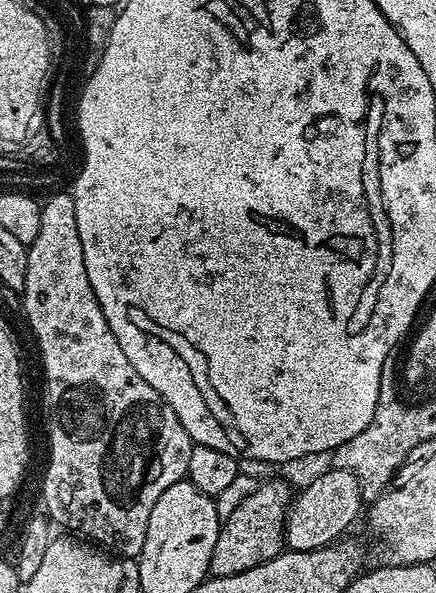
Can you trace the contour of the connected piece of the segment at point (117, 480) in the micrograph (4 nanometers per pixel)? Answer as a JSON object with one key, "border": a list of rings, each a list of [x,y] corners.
{"border":[[[52,193],[46,195],[49,205],[42,208],[39,218],[39,234],[35,242],[27,245],[27,278],[25,279],[25,316],[29,319],[29,328],[37,335],[37,348],[41,351],[41,364],[45,367],[45,408],[49,411],[49,465],[45,468],[45,481],[40,481],[40,491],[47,502],[49,519],[54,525],[62,524],[70,528],[70,533],[108,550],[121,558],[136,558],[141,555],[143,542],[147,538],[147,522],[151,522],[151,510],[155,510],[155,502],[159,502],[159,494],[167,490],[167,486],[175,486],[175,482],[187,477],[187,462],[191,459],[193,439],[183,430],[183,422],[175,418],[175,410],[163,402],[163,398],[127,362],[127,354],[123,354],[115,334],[111,334],[111,326],[107,326],[107,318],[103,318],[103,310],[95,298],[95,290],[91,290],[91,282],[87,278],[87,266],[83,266],[83,242],[79,242],[79,226],[75,223],[75,202],[66,195]]]}

